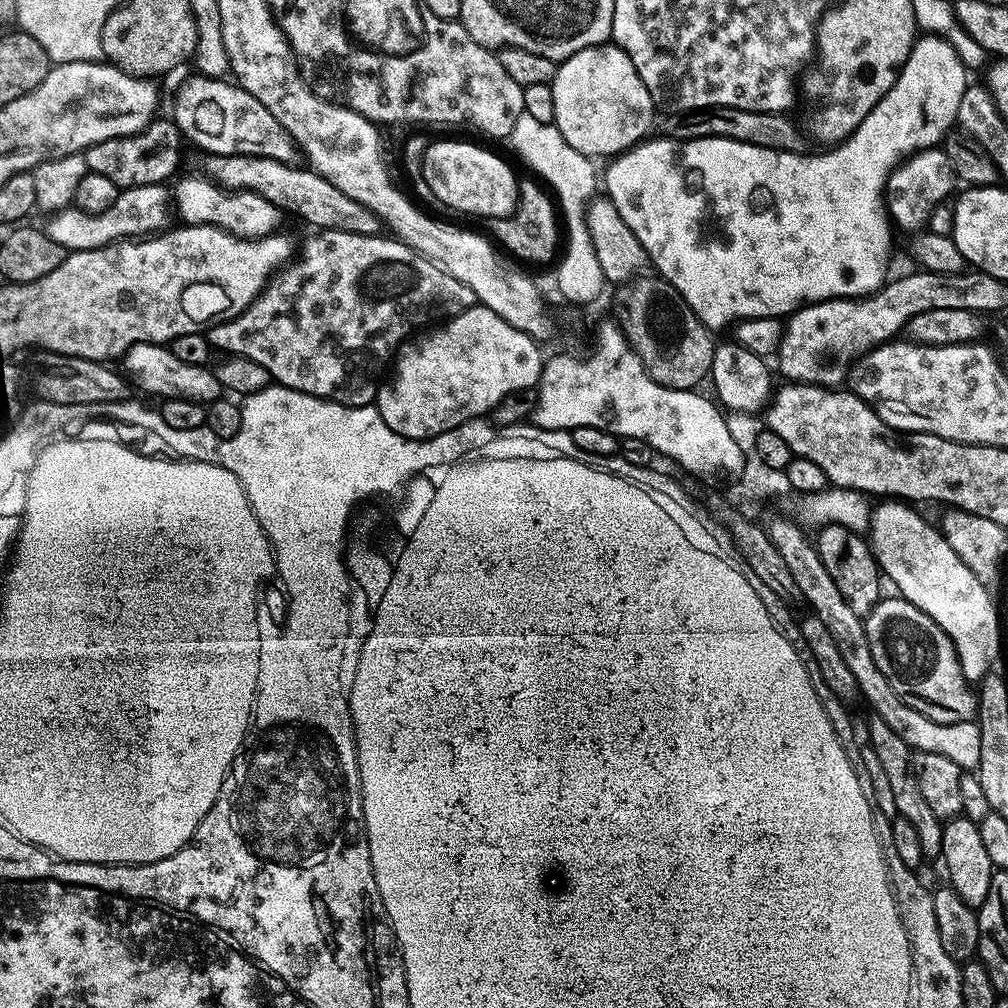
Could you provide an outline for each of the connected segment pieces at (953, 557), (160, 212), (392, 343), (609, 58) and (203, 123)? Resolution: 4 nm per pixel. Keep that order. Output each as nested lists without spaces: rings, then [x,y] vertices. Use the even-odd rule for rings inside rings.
[[[880,502],[875,509],[870,512],[870,547],[872,555],[876,557],[876,563],[879,564],[881,573],[888,576],[896,583],[896,588],[903,599],[908,600],[918,610],[922,610],[952,640],[952,645],[956,648],[956,657],[960,659],[962,672],[970,682],[979,682],[989,675],[992,663],[1000,656],[1000,616],[996,613],[996,608],[992,605],[994,600],[993,593],[970,574],[970,566],[950,550],[950,542],[946,542],[943,531],[932,524],[927,524],[918,513],[915,507],[909,506],[904,502]]]
[[[141,184],[139,186],[128,186],[117,195],[116,200],[109,205],[104,212],[81,212],[75,206],[63,209],[68,220],[60,222],[56,215],[48,220],[46,233],[50,238],[56,236],[54,242],[70,250],[74,244],[84,244],[86,236],[92,236],[92,245],[101,248],[107,244],[115,244],[118,240],[129,238],[144,238],[149,234],[159,233],[169,227],[168,219],[174,216],[174,200],[164,184]]]
[[[331,230],[312,235],[316,236],[305,242],[300,257],[285,263],[245,312],[213,323],[206,335],[213,349],[221,348],[224,354],[245,356],[266,366],[277,385],[362,408],[375,401],[382,383],[380,375],[389,371],[400,345],[420,330],[415,328],[422,327],[431,316],[440,322],[462,314],[477,303],[477,298],[474,290],[458,282],[454,274],[395,238]]]
[[[611,42],[578,50],[559,65],[550,85],[556,128],[570,146],[589,158],[615,158],[636,147],[651,133],[652,119],[658,116],[634,62]]]
[[[193,74],[184,85],[176,92],[176,116],[174,123],[180,129],[185,141],[193,140],[202,148],[206,148],[209,153],[220,155],[240,155],[240,156],[266,156],[271,160],[280,160],[283,164],[292,164],[295,161],[298,145],[293,140],[292,135],[239,83],[231,82],[228,78],[216,79],[201,74]]]

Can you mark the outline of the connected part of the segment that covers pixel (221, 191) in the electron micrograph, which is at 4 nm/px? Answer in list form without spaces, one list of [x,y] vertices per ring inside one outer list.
[[[188,176],[178,184],[174,190],[174,200],[178,214],[185,219],[185,223],[192,226],[211,226],[229,232],[231,236],[238,236],[241,240],[263,239],[273,235],[285,219],[283,209],[280,209],[268,199],[257,196],[256,193],[246,191],[231,191],[221,187],[211,179],[199,180],[196,176]]]

